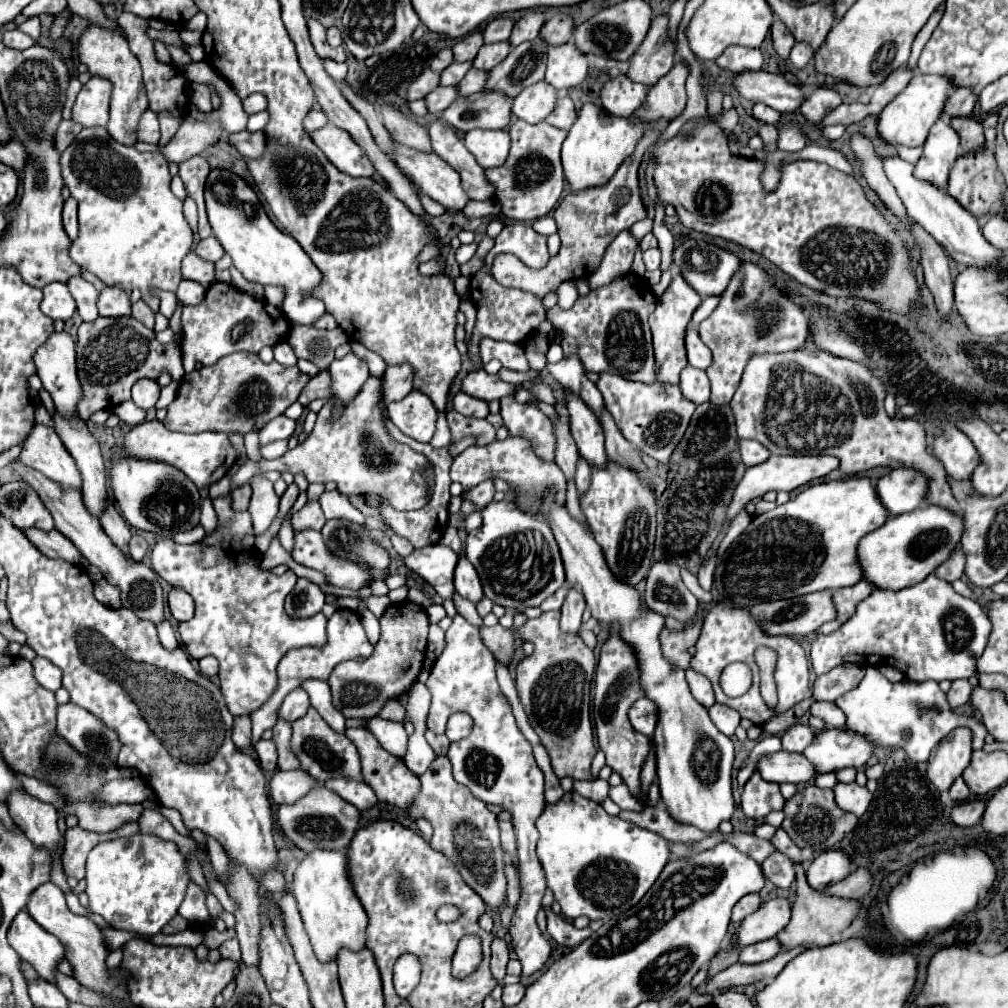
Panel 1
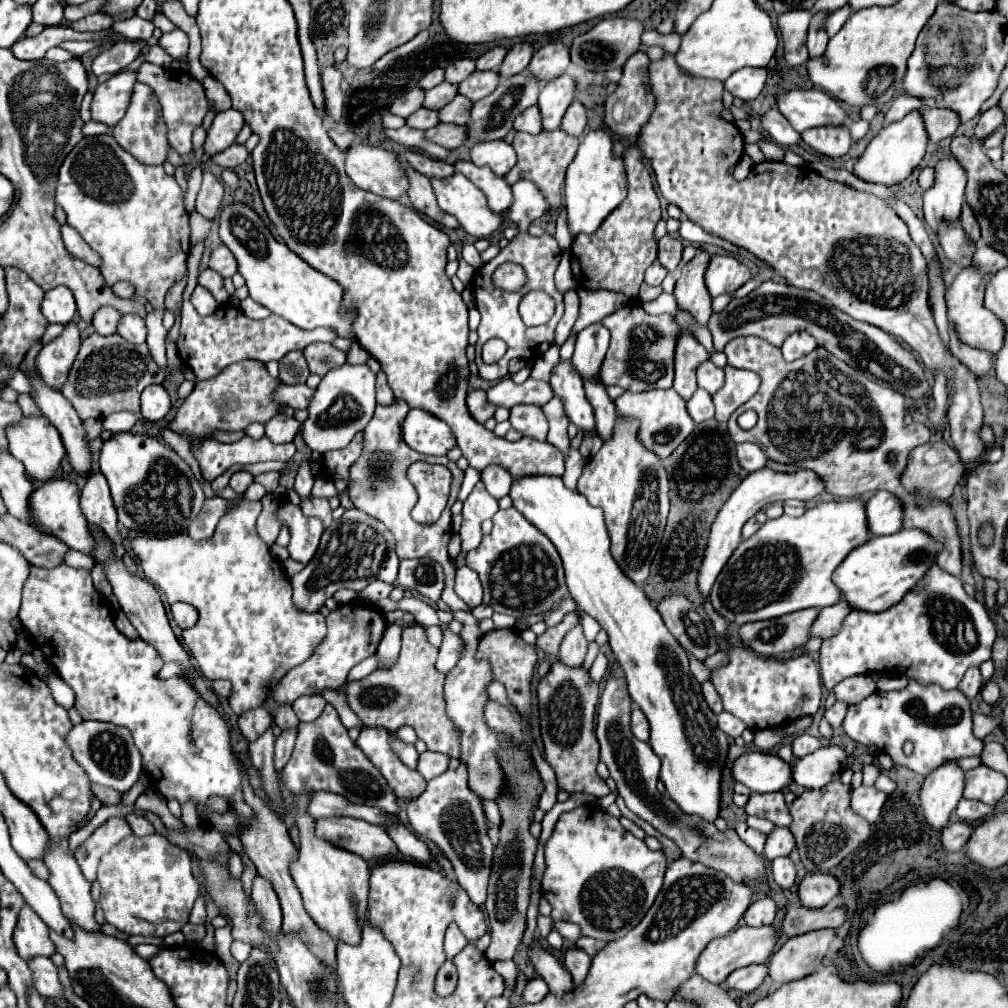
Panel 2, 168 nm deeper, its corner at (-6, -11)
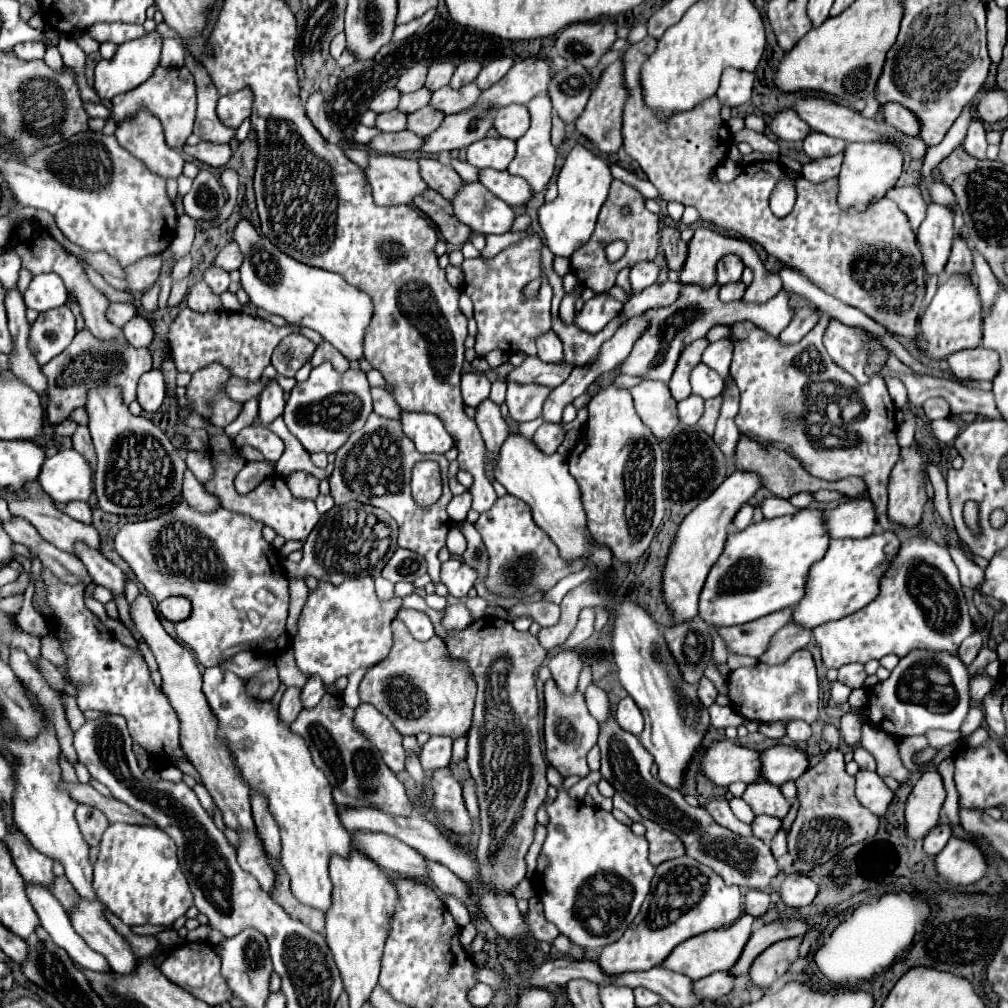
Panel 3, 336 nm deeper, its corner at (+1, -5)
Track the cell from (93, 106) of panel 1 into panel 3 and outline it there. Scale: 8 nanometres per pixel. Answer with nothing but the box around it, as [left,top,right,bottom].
[93,32,163,100]

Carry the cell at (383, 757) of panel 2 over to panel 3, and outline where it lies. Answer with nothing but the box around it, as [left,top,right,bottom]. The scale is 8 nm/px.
[355,704,405,772]

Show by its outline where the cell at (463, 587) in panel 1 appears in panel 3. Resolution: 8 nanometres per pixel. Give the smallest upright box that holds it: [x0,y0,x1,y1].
[441,558,477,598]

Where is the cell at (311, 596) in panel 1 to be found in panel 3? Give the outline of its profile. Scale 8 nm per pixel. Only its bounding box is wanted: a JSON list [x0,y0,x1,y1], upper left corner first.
[285,502,397,584]

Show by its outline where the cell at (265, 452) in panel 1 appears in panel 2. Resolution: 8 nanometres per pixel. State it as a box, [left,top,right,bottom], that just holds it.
[190,436,296,482]

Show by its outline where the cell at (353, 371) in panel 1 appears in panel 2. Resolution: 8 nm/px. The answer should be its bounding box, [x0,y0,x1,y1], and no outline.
[302,364,376,454]

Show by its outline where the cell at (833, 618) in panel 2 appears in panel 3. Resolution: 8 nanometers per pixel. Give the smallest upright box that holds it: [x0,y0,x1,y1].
[759,624,811,666]

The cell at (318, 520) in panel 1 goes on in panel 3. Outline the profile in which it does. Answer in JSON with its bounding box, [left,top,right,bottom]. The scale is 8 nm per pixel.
[285,472,319,500]

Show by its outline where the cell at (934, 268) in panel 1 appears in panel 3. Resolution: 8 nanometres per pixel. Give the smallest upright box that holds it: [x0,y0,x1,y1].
[949,346,1001,380]

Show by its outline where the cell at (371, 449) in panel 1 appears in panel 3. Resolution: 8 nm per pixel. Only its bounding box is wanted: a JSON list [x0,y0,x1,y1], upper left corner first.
[411,462,441,506]

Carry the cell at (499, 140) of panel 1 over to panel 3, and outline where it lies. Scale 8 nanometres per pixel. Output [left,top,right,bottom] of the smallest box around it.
[467,138,515,170]

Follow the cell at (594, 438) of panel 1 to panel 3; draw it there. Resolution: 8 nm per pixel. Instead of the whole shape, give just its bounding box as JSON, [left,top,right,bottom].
[537,330,563,362]

